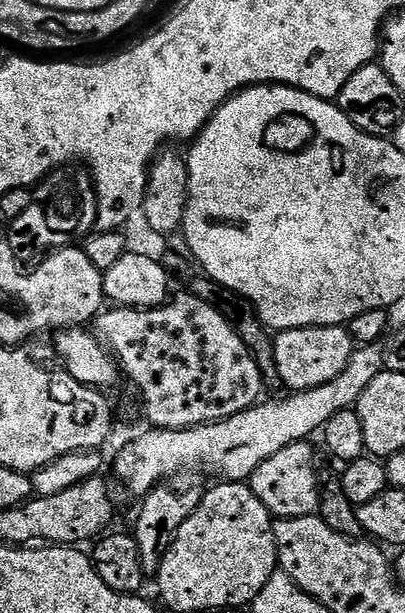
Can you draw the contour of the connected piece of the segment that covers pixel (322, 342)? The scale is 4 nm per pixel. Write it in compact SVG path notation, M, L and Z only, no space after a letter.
M344 326L291 328L279 333L274 340L274 362L280 375L279 383L285 384L292 392L305 392L326 382L334 382L334 378L346 370L346 362L350 362L353 351L353 338Z

